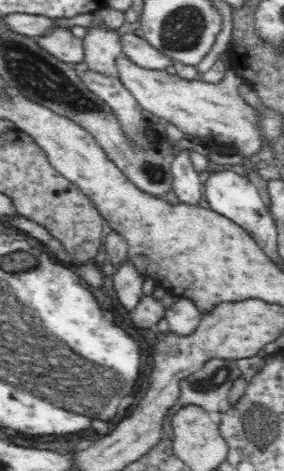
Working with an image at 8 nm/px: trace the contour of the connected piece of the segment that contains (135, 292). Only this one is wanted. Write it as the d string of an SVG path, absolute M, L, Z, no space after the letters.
M128 258L116 268L113 276L112 280L114 289L118 293L118 299L128 311L132 311L144 293L142 276Z

